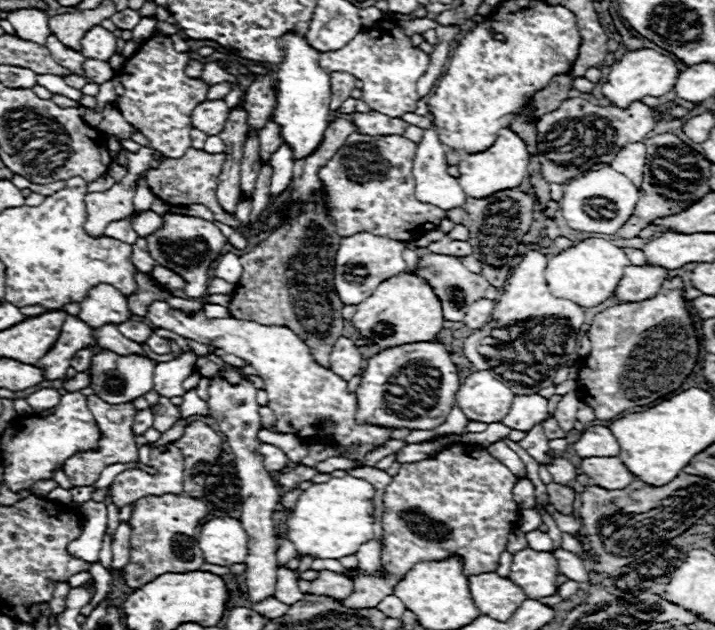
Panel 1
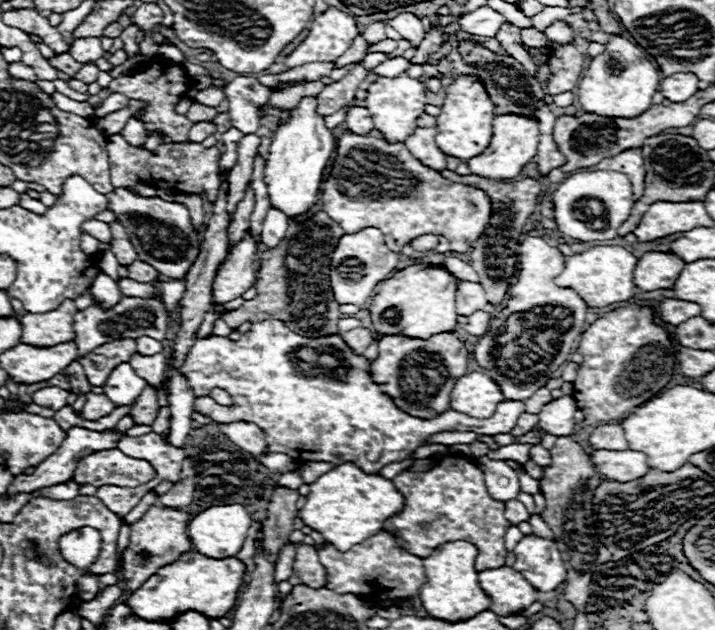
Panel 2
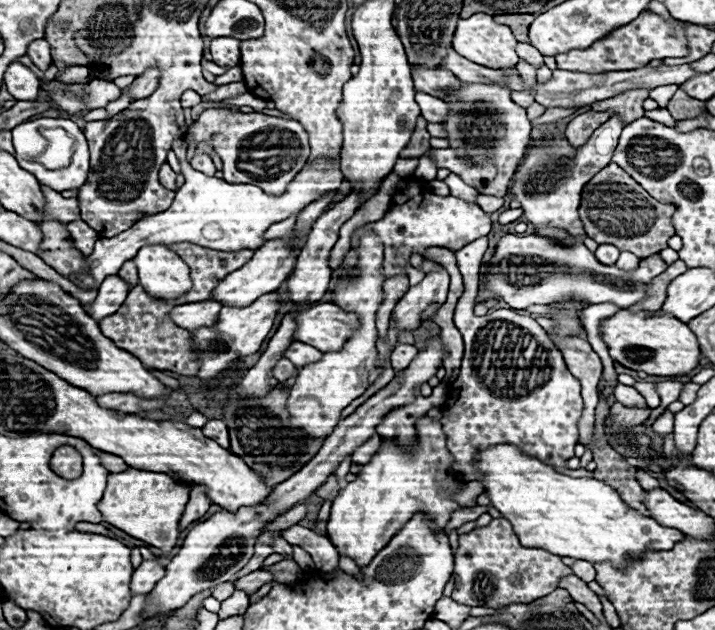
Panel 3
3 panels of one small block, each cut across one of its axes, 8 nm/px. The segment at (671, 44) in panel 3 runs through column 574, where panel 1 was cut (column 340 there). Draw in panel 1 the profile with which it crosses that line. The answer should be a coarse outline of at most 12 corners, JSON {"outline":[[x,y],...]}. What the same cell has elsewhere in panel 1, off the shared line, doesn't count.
{"outline":[[396,22],[360,30],[320,66],[364,82],[392,118],[416,110],[430,54]]}

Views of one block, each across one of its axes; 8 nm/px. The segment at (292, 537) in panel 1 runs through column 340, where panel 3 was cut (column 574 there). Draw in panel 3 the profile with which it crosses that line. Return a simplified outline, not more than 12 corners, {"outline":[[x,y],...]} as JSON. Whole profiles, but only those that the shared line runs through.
{"outline":[[496,444],[474,468],[522,546],[622,568],[684,538],[604,482]]}

